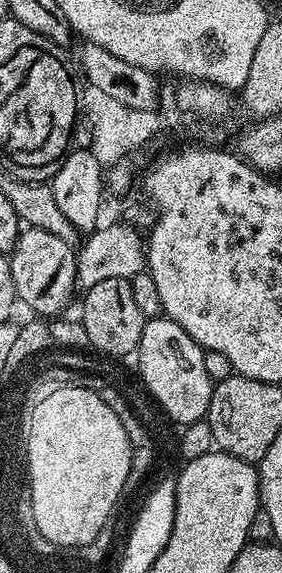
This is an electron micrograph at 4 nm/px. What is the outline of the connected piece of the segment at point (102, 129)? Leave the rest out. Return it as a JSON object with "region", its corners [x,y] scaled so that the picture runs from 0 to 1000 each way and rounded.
{"region":[[[309,147],[284,162],[284,190],[298,208],[326,220],[319,267],[333,269],[340,281],[376,295],[443,279],[461,271],[454,267],[525,248],[543,236],[589,223],[628,222],[628,211],[642,209],[645,199],[621,185],[596,187],[585,197],[461,190],[372,164],[365,157]]]}

